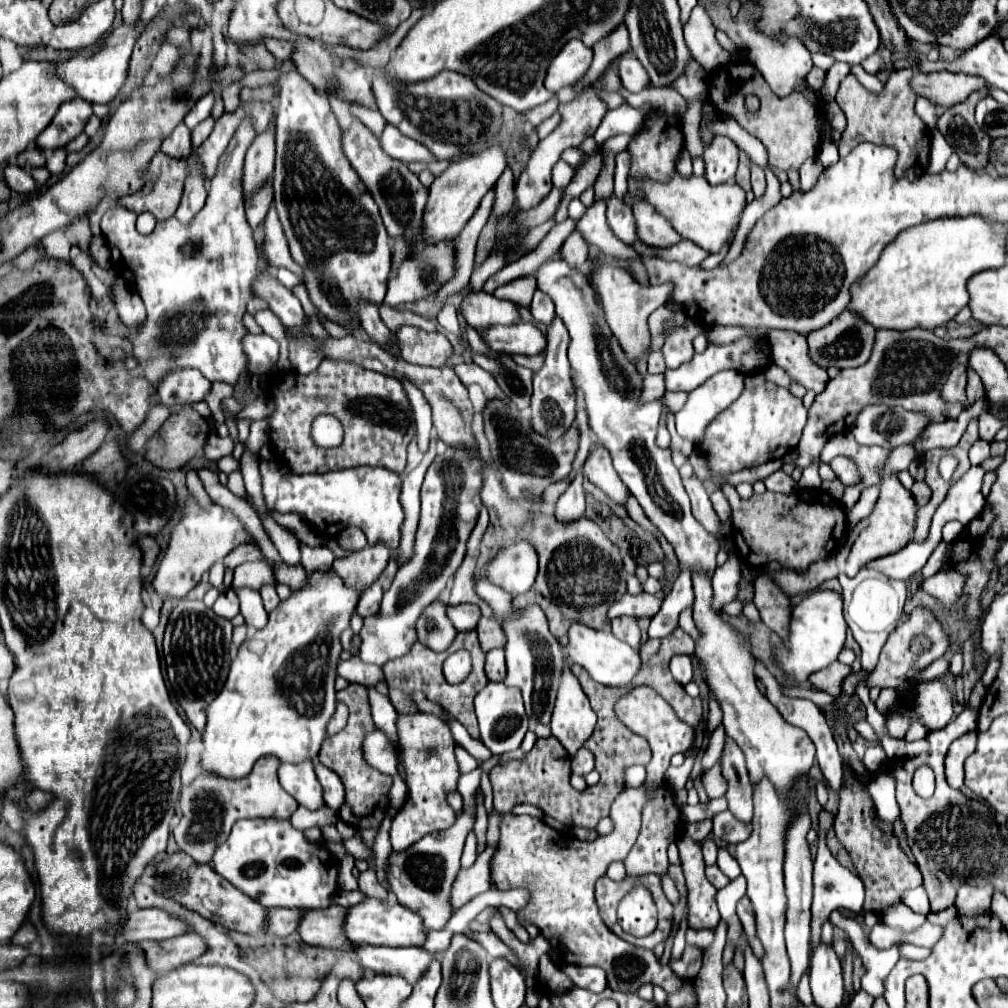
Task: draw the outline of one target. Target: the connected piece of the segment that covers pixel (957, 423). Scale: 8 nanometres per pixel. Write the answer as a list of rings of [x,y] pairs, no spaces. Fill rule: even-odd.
[[[976,401],[968,411],[962,411],[958,419],[954,421],[944,421],[944,423],[938,423],[938,425],[930,425],[926,429],[926,433],[914,443],[916,447],[917,456],[922,456],[926,449],[932,449],[932,447],[954,447],[962,433],[966,431],[966,425],[972,417],[978,417],[980,413],[984,411],[984,401]]]

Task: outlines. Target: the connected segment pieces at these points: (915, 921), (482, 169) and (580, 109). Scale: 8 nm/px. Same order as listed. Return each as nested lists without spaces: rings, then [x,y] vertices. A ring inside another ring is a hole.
[[[896,901],[896,903],[892,903],[890,907],[882,909],[882,911],[880,911],[880,919],[882,919],[886,925],[900,927],[900,929],[904,929],[904,931],[912,931],[912,929],[920,927],[920,925],[926,921],[924,915],[914,913],[914,911],[908,909],[902,901]]]
[[[494,145],[480,153],[472,153],[468,157],[462,157],[460,161],[454,161],[440,177],[434,179],[430,185],[430,197],[424,211],[424,239],[428,243],[436,243],[442,239],[456,239],[468,219],[478,209],[482,197],[494,187],[502,171],[508,167],[506,161],[506,147]]]
[[[590,87],[586,89],[584,93],[580,93],[578,97],[574,97],[570,103],[566,105],[560,105],[558,107],[558,113],[562,117],[560,125],[546,137],[542,139],[530,153],[530,159],[526,163],[526,169],[522,171],[522,175],[518,177],[516,181],[516,187],[514,187],[514,195],[516,195],[516,203],[518,203],[518,209],[532,209],[536,207],[552,189],[552,167],[558,163],[560,155],[568,149],[568,147],[580,147],[582,141],[588,137],[588,135],[594,135],[594,131],[598,129],[602,117],[606,115],[606,105],[598,99],[596,95],[596,89]]]

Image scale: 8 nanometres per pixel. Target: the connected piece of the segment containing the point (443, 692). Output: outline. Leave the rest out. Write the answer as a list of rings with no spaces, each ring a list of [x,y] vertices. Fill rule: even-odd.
[[[476,631],[458,633],[454,643],[446,651],[442,651],[442,653],[436,653],[436,651],[432,651],[426,645],[420,645],[416,641],[412,645],[412,649],[404,657],[392,659],[392,661],[388,661],[384,665],[384,673],[386,673],[386,681],[388,681],[388,689],[390,689],[390,701],[398,709],[398,713],[412,713],[412,711],[416,711],[416,705],[412,703],[410,693],[420,689],[420,691],[426,693],[426,697],[430,701],[440,703],[454,717],[476,717],[474,715],[474,697],[476,697],[476,693],[480,689],[484,689],[488,685],[488,677],[484,673],[484,659],[486,659],[486,653],[480,649],[480,641],[476,637]],[[458,649],[468,649],[472,653],[472,673],[460,685],[450,685],[450,683],[446,683],[444,675],[442,675],[442,663],[444,663],[444,659],[448,655],[452,655]]]

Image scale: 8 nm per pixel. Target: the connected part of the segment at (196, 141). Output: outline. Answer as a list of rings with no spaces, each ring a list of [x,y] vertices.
[[[208,117],[206,121],[202,121],[194,131],[192,131],[192,145],[196,147],[196,145],[200,145],[208,135],[210,135],[210,131],[214,129],[214,117]]]

